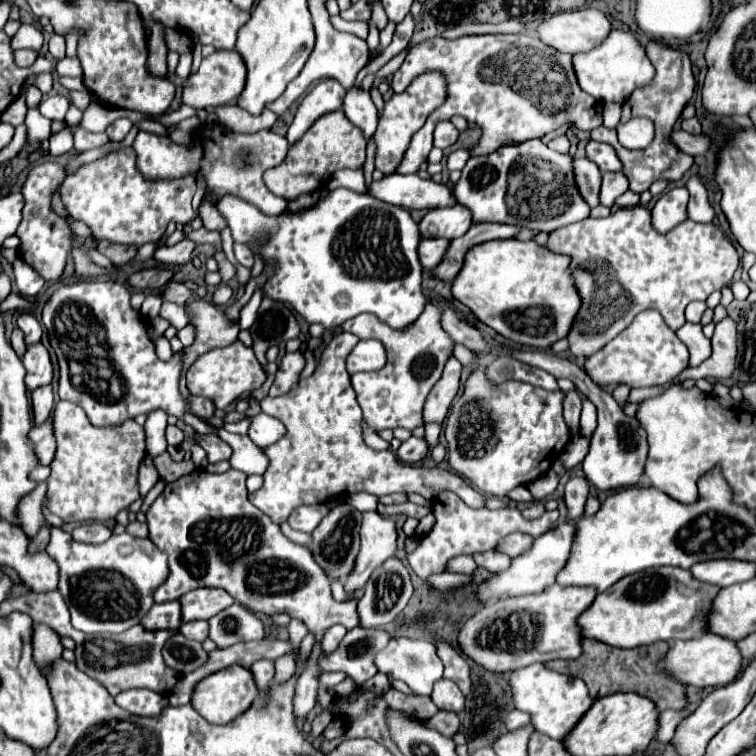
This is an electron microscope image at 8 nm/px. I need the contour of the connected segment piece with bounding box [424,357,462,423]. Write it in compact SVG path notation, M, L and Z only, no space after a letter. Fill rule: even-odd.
M450 357L440 381L432 387L432 391L430 391L430 395L428 395L426 403L424 403L424 421L426 423L430 423L430 421L442 423L444 417L448 415L450 403L452 403L452 399L458 393L460 371L462 371L460 361Z

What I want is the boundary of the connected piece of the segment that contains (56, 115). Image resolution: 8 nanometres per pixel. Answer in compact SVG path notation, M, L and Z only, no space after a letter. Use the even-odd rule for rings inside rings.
M50 95L46 97L42 103L40 103L40 113L48 119L64 119L66 111L68 111L68 105L70 105L70 99L64 97L64 95Z

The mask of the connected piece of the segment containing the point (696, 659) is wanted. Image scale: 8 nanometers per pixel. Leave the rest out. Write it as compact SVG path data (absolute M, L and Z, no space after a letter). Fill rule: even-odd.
M706 633L704 637L692 641L674 641L660 667L664 667L670 675L674 675L680 683L688 687L722 687L732 683L742 671L742 655L736 641L720 637L716 633Z

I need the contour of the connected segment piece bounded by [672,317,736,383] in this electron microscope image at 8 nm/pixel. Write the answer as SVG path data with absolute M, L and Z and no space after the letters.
M726 317L716 325L716 331L712 335L712 355L696 369L684 371L672 383L702 377L726 379L734 371L734 361L736 361L736 323L730 317Z

